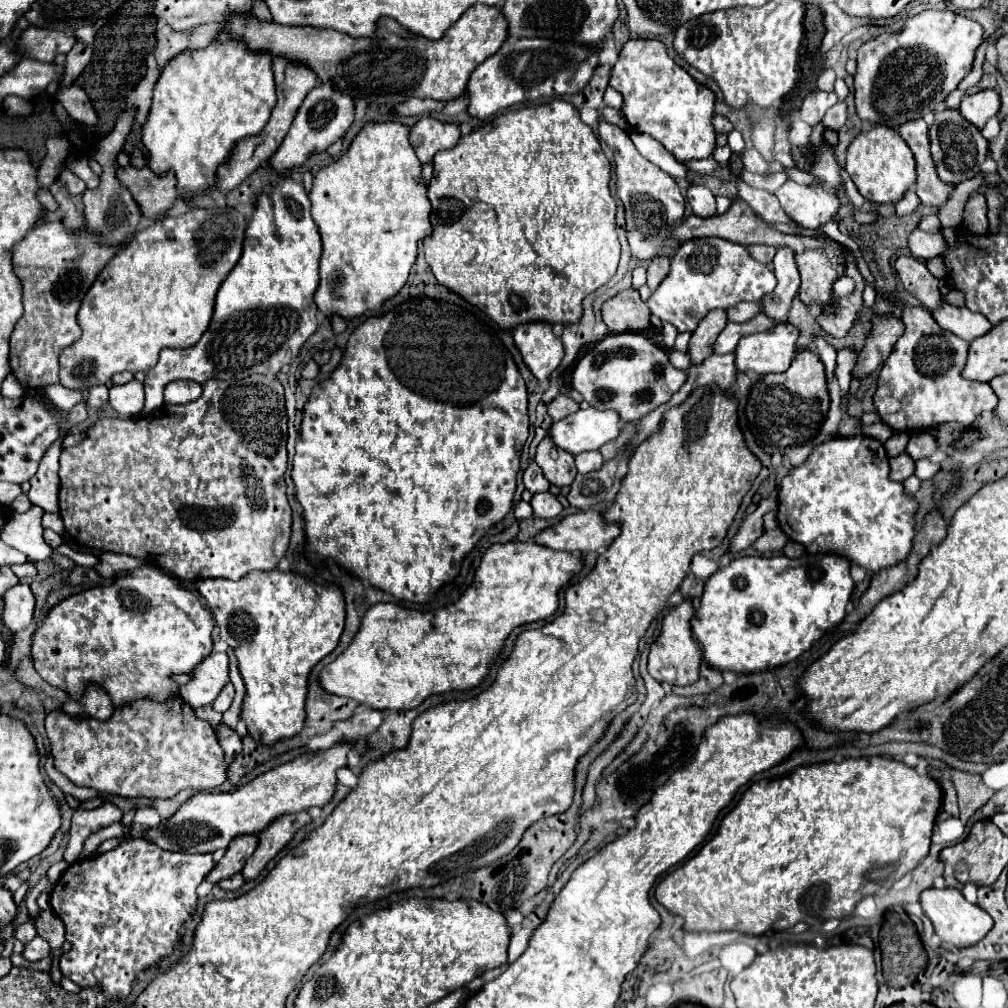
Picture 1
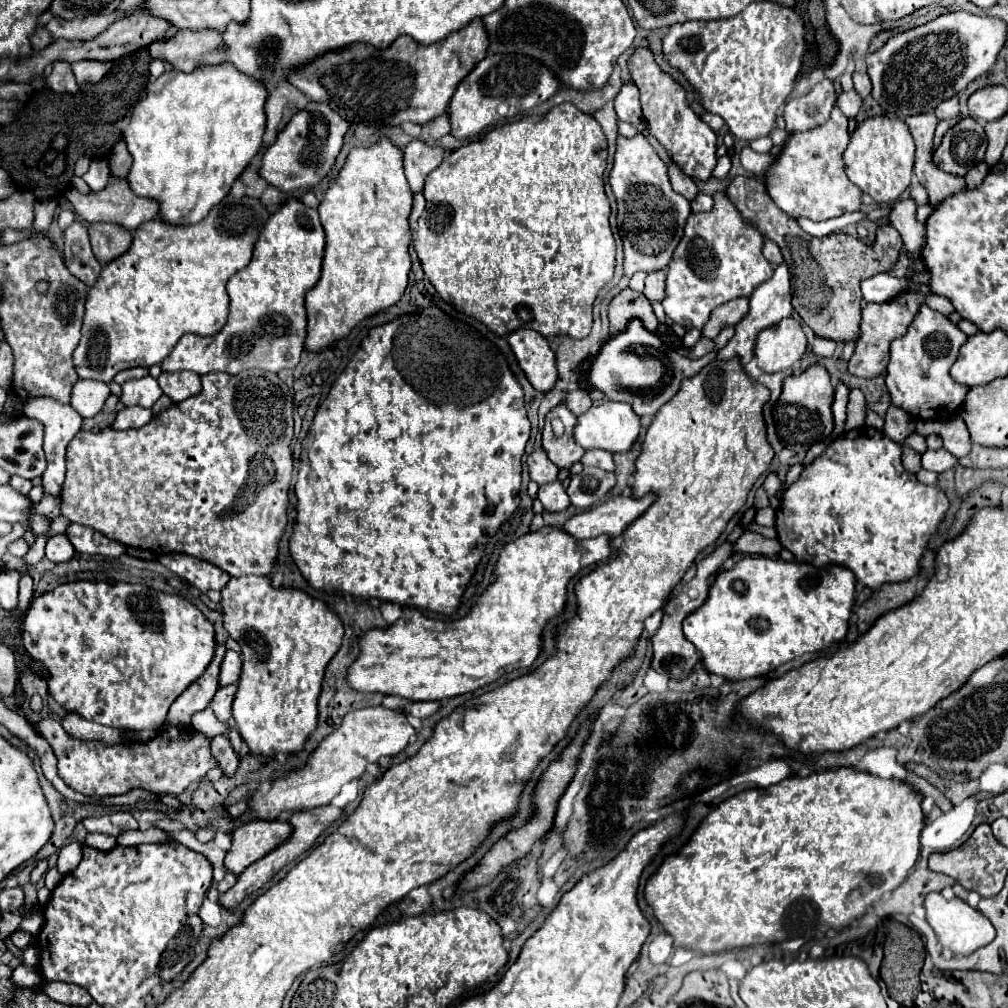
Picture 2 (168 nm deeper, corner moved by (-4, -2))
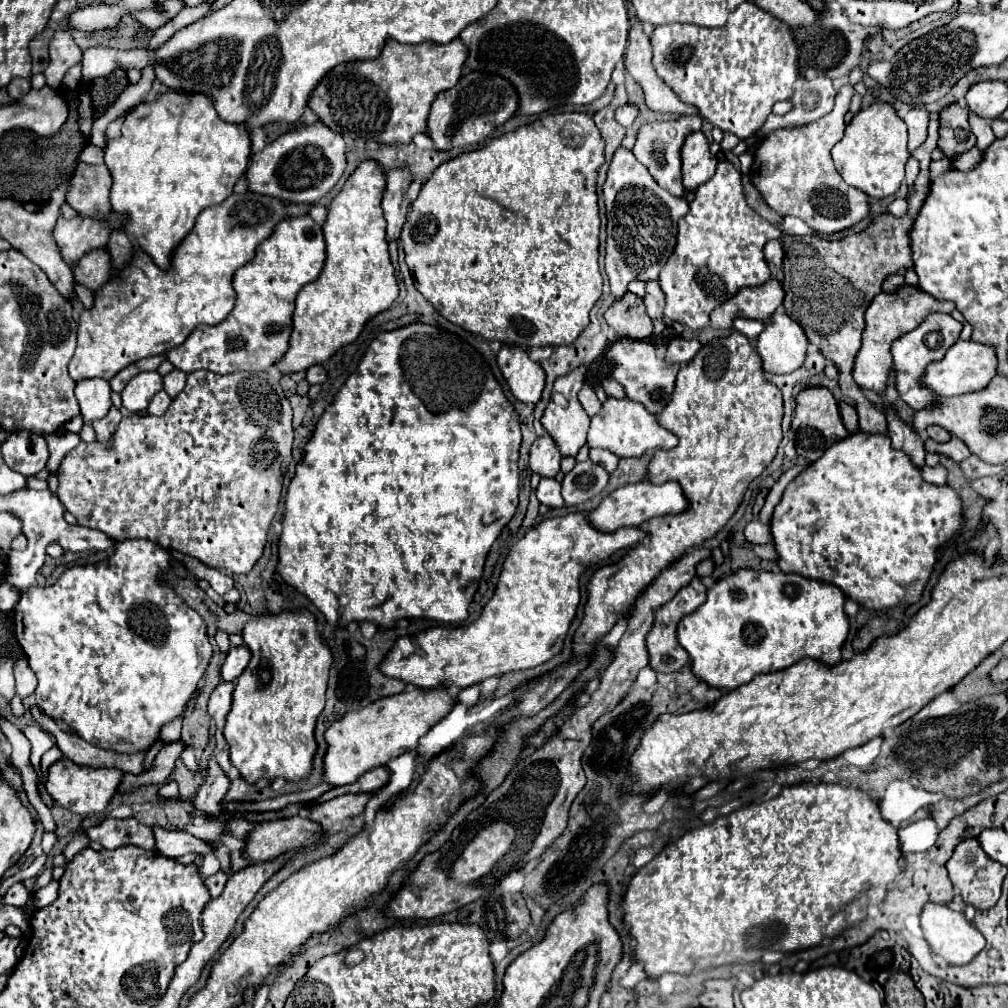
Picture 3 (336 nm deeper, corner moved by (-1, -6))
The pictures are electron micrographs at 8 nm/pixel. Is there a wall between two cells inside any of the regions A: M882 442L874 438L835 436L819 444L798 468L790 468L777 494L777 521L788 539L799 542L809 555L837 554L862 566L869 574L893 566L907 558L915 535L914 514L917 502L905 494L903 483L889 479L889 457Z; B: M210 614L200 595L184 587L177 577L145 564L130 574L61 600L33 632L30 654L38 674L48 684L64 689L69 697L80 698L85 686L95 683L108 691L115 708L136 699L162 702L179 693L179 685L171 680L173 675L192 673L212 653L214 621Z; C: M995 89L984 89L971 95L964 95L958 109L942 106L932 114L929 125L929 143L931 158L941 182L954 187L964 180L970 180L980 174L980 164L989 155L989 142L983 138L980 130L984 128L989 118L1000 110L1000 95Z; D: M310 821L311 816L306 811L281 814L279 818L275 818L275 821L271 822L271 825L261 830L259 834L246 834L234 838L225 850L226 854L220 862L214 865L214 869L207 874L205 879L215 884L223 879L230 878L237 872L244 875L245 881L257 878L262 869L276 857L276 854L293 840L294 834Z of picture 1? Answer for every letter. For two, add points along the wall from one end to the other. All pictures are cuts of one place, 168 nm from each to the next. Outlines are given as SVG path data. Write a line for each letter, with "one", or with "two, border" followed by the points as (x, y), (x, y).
A: one
B: one
C: two, border (958, 109), (963, 117), (980, 129)
D: two, border (257, 835), (256, 846), (247, 858), (241, 871)

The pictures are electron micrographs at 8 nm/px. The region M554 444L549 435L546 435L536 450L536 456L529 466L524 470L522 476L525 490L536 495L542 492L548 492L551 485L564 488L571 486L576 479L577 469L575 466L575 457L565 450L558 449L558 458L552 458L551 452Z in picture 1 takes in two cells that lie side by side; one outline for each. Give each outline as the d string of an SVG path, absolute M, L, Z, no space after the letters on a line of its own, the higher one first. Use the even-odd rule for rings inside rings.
M546 435L537 446L533 462L536 462L537 466L542 469L550 485L558 486L558 488L571 486L577 475L575 457L565 450L558 449L558 458L555 460L551 456L554 447L552 439Z
M529 462L529 466L524 470L523 474L523 485L526 487L525 490L529 490L531 494L536 495L549 491L550 482L544 477L542 469L537 466L536 462Z

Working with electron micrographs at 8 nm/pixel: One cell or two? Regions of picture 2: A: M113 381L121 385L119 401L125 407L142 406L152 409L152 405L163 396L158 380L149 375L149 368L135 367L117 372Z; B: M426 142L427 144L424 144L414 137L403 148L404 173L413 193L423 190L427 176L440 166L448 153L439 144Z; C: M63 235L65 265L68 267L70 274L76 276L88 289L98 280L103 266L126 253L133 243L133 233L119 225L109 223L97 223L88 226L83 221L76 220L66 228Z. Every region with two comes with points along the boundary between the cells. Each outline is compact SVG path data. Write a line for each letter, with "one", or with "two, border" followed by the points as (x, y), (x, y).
A: two, border (148, 375), (131, 379), (121, 385)
B: one
C: two, border (88, 226), (86, 228), (91, 252), (102, 267)

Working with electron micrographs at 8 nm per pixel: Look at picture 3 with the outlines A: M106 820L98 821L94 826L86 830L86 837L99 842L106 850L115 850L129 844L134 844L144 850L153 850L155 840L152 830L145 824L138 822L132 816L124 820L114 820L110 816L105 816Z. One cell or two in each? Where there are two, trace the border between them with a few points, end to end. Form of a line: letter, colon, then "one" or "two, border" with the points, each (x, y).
A: one

